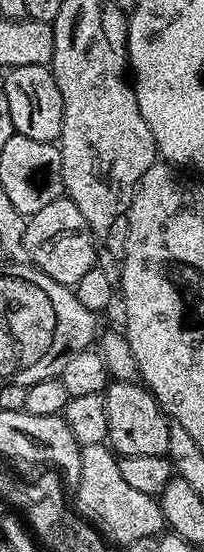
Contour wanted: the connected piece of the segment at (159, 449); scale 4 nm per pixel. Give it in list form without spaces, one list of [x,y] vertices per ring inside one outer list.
[[[112,380],[103,393],[103,402],[107,420],[107,441],[119,457],[162,457],[166,454],[172,422],[146,385],[134,381]]]

